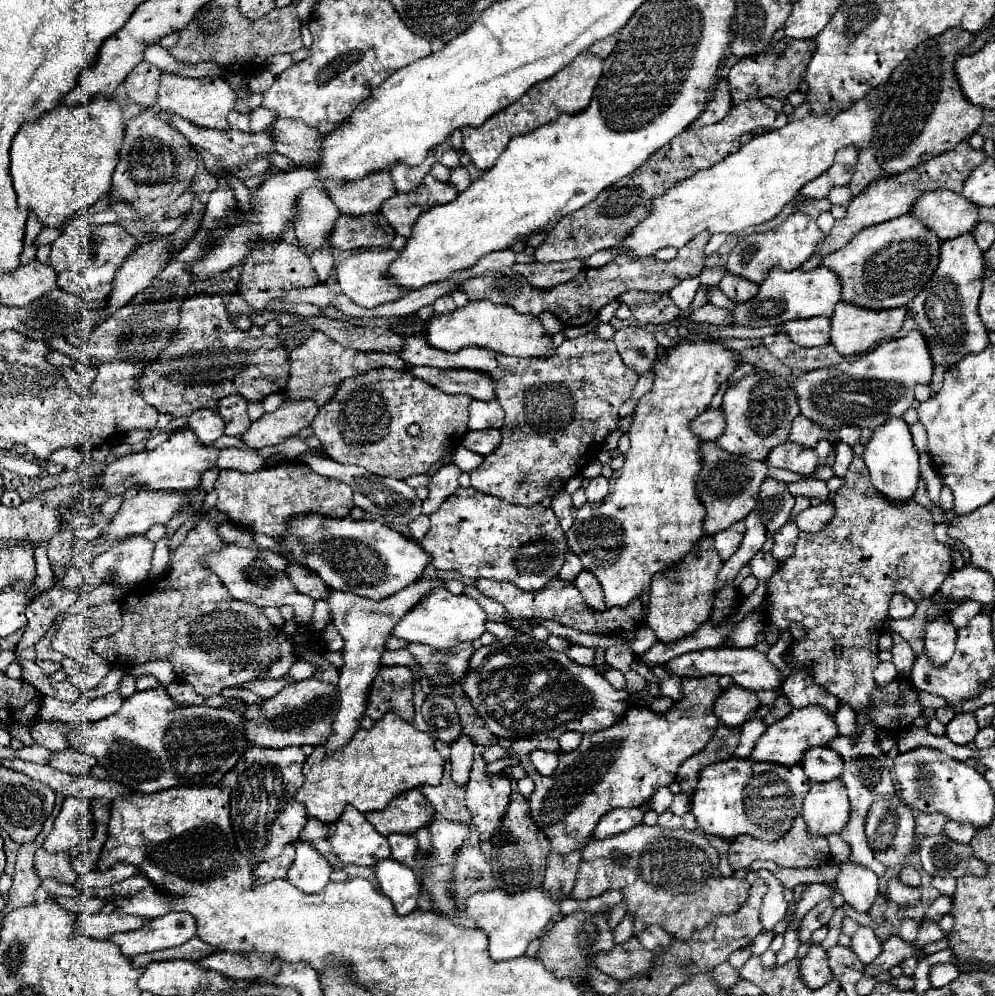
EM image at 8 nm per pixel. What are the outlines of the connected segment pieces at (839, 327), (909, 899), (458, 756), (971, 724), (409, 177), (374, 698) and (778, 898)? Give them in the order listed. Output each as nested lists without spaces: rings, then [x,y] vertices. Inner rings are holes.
[[[841,301],[841,305],[837,305],[837,309],[835,309],[835,315],[831,317],[831,321],[833,321],[831,343],[837,347],[837,351],[843,357],[861,355],[865,351],[871,351],[877,341],[893,339],[897,335],[897,331],[901,329],[905,317],[907,317],[907,307],[879,309],[877,311],[877,309],[863,309],[863,307],[857,307],[853,303],[843,303]]]
[[[891,877],[887,881],[887,897],[901,905],[901,907],[911,907],[911,905],[917,905],[917,901],[921,899],[919,897],[919,887],[907,887],[907,885],[901,885],[901,881],[897,881],[897,877]]]
[[[459,735],[451,745],[451,777],[457,785],[465,785],[469,781],[469,769],[473,765],[473,749],[475,743],[469,735]]]
[[[957,713],[955,719],[947,725],[947,737],[957,745],[971,743],[977,731],[979,731],[979,725],[973,713]]]
[[[429,151],[429,157],[417,165],[417,167],[405,167],[405,165],[395,165],[391,169],[391,179],[393,179],[393,185],[399,193],[409,193],[413,191],[417,185],[421,185],[423,177],[431,171],[431,167],[435,165],[435,151]]]
[[[383,667],[369,693],[367,717],[381,719],[387,711],[413,721],[413,677],[409,667]]]
[[[766,869],[759,870],[758,874],[767,881],[769,887],[769,891],[763,899],[763,907],[761,907],[761,925],[765,931],[773,931],[775,925],[785,917],[785,913],[789,909],[789,903],[783,897],[785,887]]]

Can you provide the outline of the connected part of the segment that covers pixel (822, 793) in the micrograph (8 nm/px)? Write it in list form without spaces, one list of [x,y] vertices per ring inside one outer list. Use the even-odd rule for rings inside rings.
[[[841,779],[827,783],[811,783],[811,791],[803,801],[803,819],[813,837],[829,837],[841,833],[849,821],[849,799]]]

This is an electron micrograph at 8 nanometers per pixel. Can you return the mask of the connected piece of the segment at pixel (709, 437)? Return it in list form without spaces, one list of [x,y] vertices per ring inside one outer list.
[[[707,409],[693,421],[691,429],[703,441],[715,441],[725,429],[725,415],[721,409]]]

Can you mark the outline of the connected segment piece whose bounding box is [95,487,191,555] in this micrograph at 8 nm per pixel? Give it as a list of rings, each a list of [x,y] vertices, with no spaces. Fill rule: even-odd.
[[[133,487],[129,489],[129,493],[123,495],[123,505],[119,509],[119,513],[113,517],[111,525],[103,531],[105,541],[101,545],[95,547],[95,555],[101,555],[105,549],[109,549],[111,545],[115,545],[117,541],[121,541],[121,537],[129,537],[129,535],[145,535],[147,529],[155,523],[167,523],[171,517],[175,517],[179,511],[187,509],[191,503],[187,493],[171,493],[171,491],[145,491],[141,487]]]

